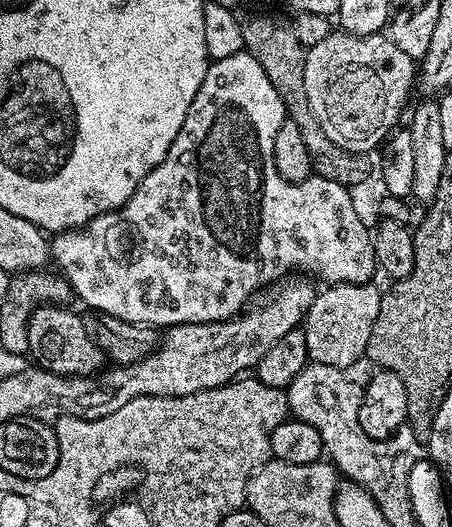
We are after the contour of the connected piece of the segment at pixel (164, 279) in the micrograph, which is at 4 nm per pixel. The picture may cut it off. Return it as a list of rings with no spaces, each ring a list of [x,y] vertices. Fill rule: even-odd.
[[[244,49],[232,57],[213,60],[188,109],[188,117],[184,117],[184,125],[180,125],[180,133],[176,133],[176,141],[172,141],[164,161],[160,161],[156,169],[152,169],[142,178],[136,193],[132,193],[129,201],[116,211],[104,213],[92,222],[85,223],[83,227],[55,234],[49,240],[53,266],[59,267],[55,268],[60,272],[62,278],[68,281],[71,292],[77,298],[79,295],[90,306],[91,312],[111,315],[120,321],[129,323],[142,323],[146,327],[169,329],[181,323],[219,323],[225,319],[232,319],[251,302],[249,299],[253,297],[257,287],[268,286],[269,288],[283,277],[289,276],[291,272],[305,273],[315,280],[323,279],[322,283],[326,285],[369,284],[374,279],[373,275],[376,275],[374,244],[371,232],[368,227],[366,231],[357,209],[354,208],[353,197],[346,192],[349,191],[347,184],[317,177],[311,177],[299,183],[289,183],[276,173],[276,165],[272,157],[272,141],[276,137],[276,129],[280,129],[280,125],[287,118],[286,107],[280,101],[280,93],[272,89],[272,81],[268,81],[256,57],[252,57]]]

